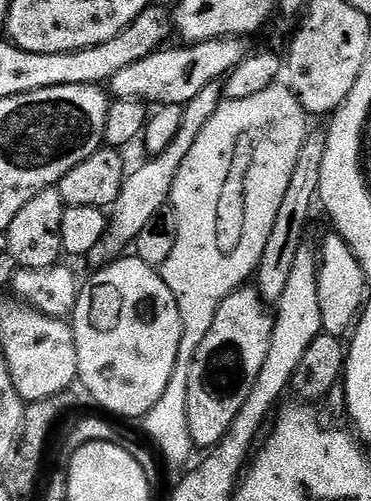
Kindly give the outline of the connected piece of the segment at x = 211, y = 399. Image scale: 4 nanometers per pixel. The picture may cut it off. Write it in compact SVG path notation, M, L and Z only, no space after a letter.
M254 286L236 288L218 306L210 330L205 334L202 346L198 346L198 354L190 366L190 382L186 390L186 436L191 443L193 440L203 450L215 448L230 430L234 418L238 418L238 410L242 410L246 394L250 394L250 386L256 384L258 374L262 372L262 362L266 362L266 354L270 352L273 319L269 305Z

